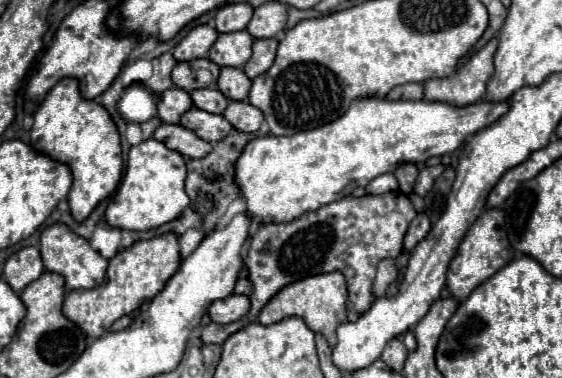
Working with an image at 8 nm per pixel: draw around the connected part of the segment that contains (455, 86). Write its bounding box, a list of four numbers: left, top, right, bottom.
[423,40,497,108]

